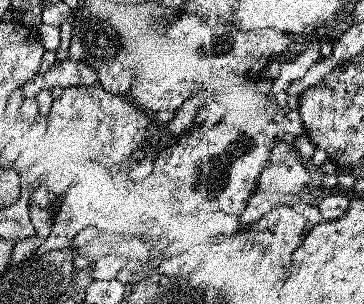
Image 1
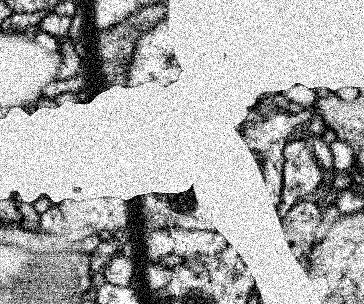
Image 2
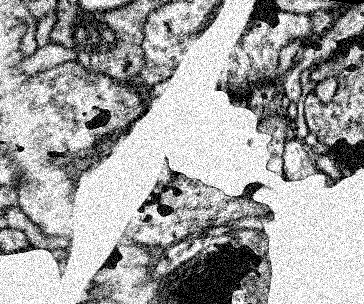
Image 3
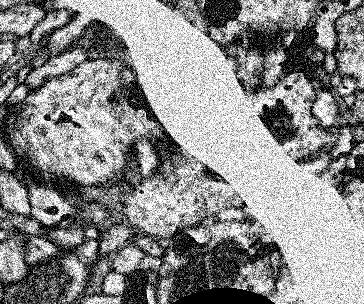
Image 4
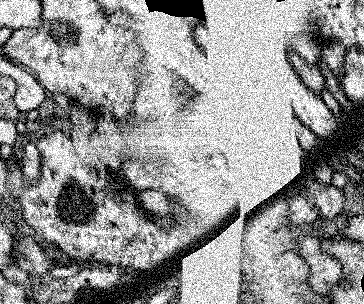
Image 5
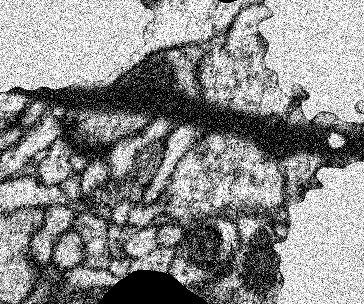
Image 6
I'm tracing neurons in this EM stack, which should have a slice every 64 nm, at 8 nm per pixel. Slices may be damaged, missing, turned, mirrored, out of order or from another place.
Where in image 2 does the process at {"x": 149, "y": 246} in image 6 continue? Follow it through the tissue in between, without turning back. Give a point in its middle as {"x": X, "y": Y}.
{"x": 120, "y": 271}

